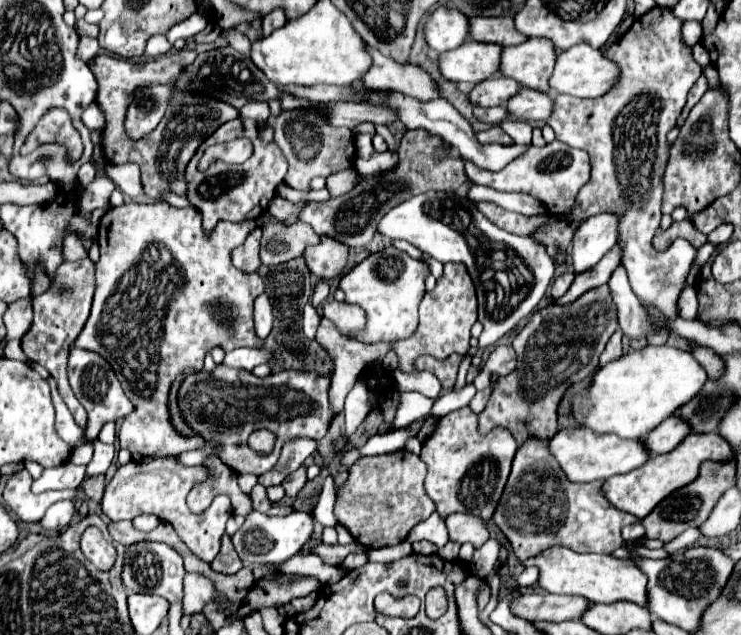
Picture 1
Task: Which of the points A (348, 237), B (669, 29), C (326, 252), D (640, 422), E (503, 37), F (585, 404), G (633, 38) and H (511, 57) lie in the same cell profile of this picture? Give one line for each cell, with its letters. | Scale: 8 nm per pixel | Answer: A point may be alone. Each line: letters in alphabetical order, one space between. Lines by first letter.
A
B G
C
D F
E
H

